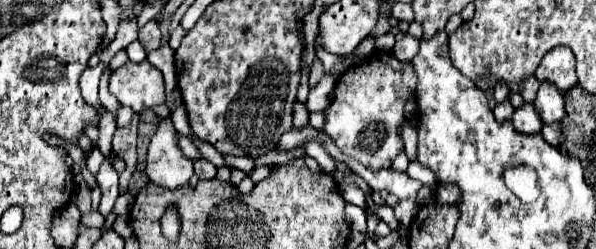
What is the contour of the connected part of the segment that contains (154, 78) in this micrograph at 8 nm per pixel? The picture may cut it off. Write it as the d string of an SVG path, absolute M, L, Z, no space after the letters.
M127 61L123 67L113 71L109 91L121 105L131 107L135 113L155 105L165 105L163 75L149 61Z

